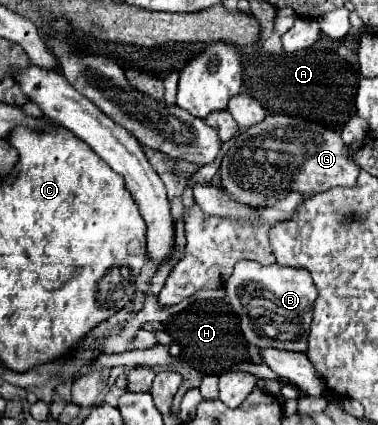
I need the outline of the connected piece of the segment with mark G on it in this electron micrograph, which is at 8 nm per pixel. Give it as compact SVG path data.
M268 115L260 125L254 125L236 137L222 159L220 183L234 193L234 199L256 203L256 207L276 203L290 191L312 197L332 187L356 185L360 167L352 161L348 151L350 147L342 143L342 137L334 129L288 115Z

